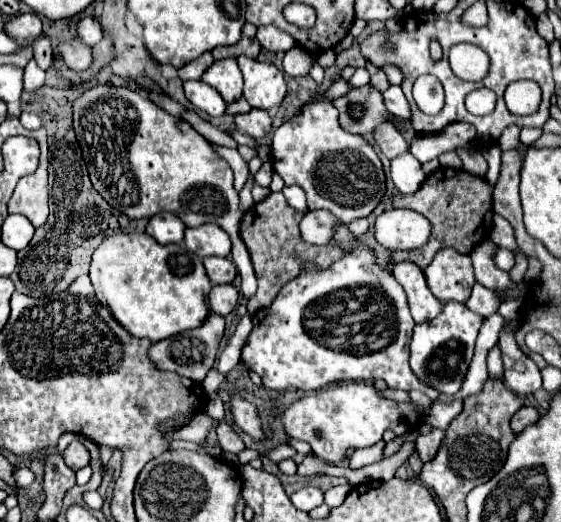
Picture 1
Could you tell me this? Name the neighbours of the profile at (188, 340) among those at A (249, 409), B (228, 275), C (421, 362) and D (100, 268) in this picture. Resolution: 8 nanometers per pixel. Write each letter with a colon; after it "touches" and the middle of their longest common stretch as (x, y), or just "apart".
A: apart
B: apart
C: apart
D: touches (183, 331)

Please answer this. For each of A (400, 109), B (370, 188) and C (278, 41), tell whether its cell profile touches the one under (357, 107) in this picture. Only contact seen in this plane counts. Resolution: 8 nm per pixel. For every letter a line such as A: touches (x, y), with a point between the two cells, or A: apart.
A: touches (385, 104)
B: touches (341, 125)
C: apart

